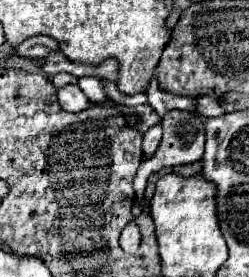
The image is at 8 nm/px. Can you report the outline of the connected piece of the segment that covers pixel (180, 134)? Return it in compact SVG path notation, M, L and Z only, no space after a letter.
M170 110L170 112L166 112L164 120L162 120L162 128L164 128L164 136L162 136L162 142L160 142L158 150L154 152L154 156L150 156L148 160L144 160L140 164L140 170L138 170L136 178L134 178L134 190L136 190L138 198L144 196L146 180L148 180L150 174L160 172L162 168L172 168L172 166L178 166L178 164L196 162L204 154L204 126L190 112L184 112L184 110Z

